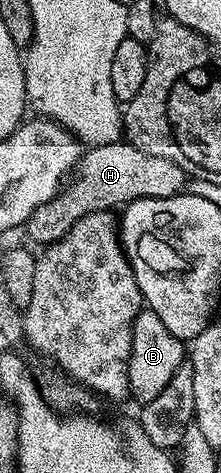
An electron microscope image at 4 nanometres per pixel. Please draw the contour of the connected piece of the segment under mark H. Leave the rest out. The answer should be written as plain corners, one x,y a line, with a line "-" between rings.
128,142
94,144
82,155
72,179
57,195
35,209
31,218
25,220
23,232
40,246
48,246
64,238
67,230
71,230
71,226
75,226
81,218
87,218
87,214
121,210
125,205
143,198
179,196
186,188
184,170
168,158
147,154

